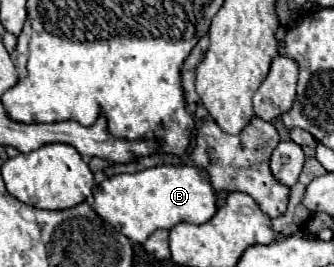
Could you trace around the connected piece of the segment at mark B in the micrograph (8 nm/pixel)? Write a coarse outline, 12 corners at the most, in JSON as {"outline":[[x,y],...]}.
{"outline":[[206,171],[104,179],[94,211],[132,243],[216,213]]}

